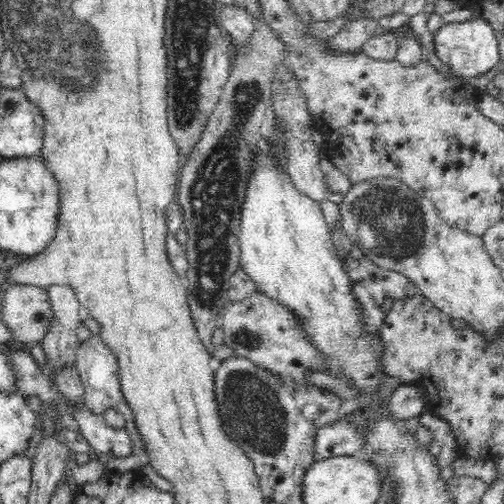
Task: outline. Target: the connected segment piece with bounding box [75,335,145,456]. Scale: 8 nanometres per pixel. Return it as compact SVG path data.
M92 335L86 342L79 342L75 354L77 359L76 368L83 386L85 405L88 409L100 415L103 415L106 409L114 409L114 411L122 413L126 425L124 430L130 435L130 441L134 443L134 456L138 453L145 453L144 442L138 435L136 423L134 423L134 411L132 411L130 405L128 405L128 401L124 398L124 393L122 393L122 389L120 388L119 365L115 354L112 353L110 347L108 347L98 335Z

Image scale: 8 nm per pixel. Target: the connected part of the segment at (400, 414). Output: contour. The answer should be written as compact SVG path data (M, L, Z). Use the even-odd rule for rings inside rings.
M401 384L391 396L390 411L394 417L405 421L426 412L424 406L428 394L423 388L414 384Z

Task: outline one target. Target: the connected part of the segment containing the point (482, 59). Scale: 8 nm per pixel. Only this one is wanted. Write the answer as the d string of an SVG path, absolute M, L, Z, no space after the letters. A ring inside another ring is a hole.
M474 17L464 22L445 24L434 33L436 56L453 72L456 77L468 78L488 72L500 60L498 43L494 29L488 21Z

